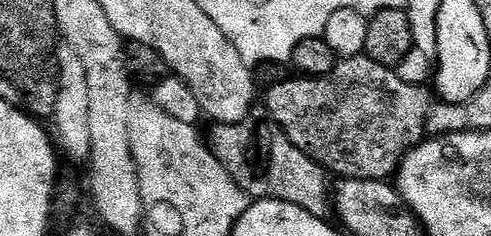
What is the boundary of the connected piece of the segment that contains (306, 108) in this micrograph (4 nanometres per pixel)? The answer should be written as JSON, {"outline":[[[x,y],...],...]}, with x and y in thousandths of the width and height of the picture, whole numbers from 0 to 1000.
{"outline":[[[743,229],[733,237],[709,237],[690,250],[664,322],[642,322],[637,331],[599,331],[607,339],[574,339],[568,356],[558,356],[542,390],[542,428],[538,453],[548,475],[552,500],[570,534],[570,551],[578,551],[578,568],[595,602],[595,619],[603,619],[619,653],[688,653],[684,669],[652,669],[648,699],[666,733],[678,737],[682,750],[699,763],[784,763],[792,767],[796,750],[809,733],[811,699],[819,691],[819,665],[843,623],[845,610],[857,610],[864,581],[870,572],[872,547],[868,534],[868,504],[876,492],[876,462],[880,453],[880,419],[866,386],[870,381],[857,356],[833,356],[823,347],[823,331],[815,331],[809,301],[800,288],[784,288],[774,280],[774,263],[766,263],[754,237]]]}

